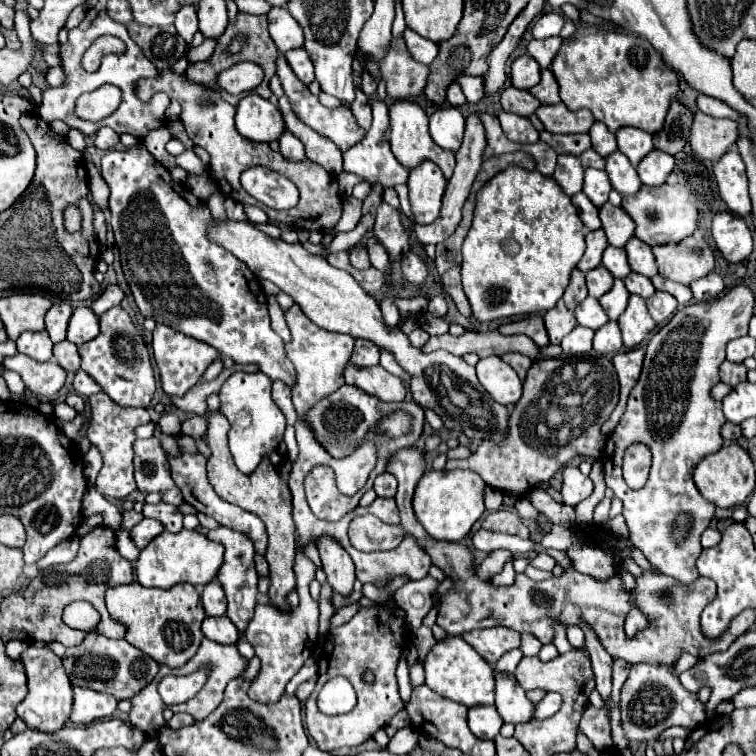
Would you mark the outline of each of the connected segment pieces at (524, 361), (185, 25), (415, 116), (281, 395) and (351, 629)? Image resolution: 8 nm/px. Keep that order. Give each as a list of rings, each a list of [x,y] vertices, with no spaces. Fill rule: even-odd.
[[[503,354],[501,356],[515,372],[517,372],[517,376],[521,378],[521,382],[525,380],[525,376],[527,376],[527,370],[529,370],[529,366],[533,364],[531,362],[531,358],[527,358],[527,356],[523,356],[523,354]]]
[[[181,6],[175,14],[175,28],[179,36],[185,42],[193,40],[193,34],[197,32],[197,16],[195,16],[195,6]]]
[[[393,100],[389,106],[389,118],[391,118],[391,128],[389,128],[389,142],[395,158],[405,166],[405,168],[415,168],[423,160],[433,160],[445,178],[451,178],[453,168],[455,168],[455,154],[433,144],[433,138],[429,136],[429,118],[425,110],[413,102],[413,100]]]
[[[281,380],[273,382],[273,400],[281,408],[281,412],[285,414],[287,424],[295,424],[297,416],[295,416],[293,404],[291,404],[291,390],[289,390],[287,384],[281,384]]]
[[[393,596],[385,604],[375,604],[371,608],[359,610],[359,614],[355,614],[347,624],[331,628],[331,632],[329,632],[329,638],[323,648],[327,656],[321,658],[318,666],[318,680],[317,686],[315,686],[317,692],[313,692],[309,696],[309,700],[305,702],[305,726],[307,726],[309,736],[315,740],[315,744],[321,750],[359,746],[359,744],[371,740],[373,734],[379,728],[383,728],[405,706],[399,696],[395,670],[397,670],[399,658],[411,638],[411,628],[403,616],[391,614],[387,618],[387,606],[395,608]],[[365,672],[371,672],[375,676],[375,680],[371,684],[365,684],[365,680],[363,680]],[[335,676],[343,676],[355,686],[357,706],[347,714],[323,716],[323,713],[319,712],[319,708],[317,708],[317,694],[319,694],[321,686]]]

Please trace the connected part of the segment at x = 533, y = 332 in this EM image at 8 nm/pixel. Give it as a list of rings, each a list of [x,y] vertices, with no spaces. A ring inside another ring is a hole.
[[[531,316],[531,318],[525,318],[525,320],[503,324],[499,328],[499,332],[501,334],[527,334],[541,348],[549,344],[549,336],[545,332],[545,324],[543,324],[541,316]]]

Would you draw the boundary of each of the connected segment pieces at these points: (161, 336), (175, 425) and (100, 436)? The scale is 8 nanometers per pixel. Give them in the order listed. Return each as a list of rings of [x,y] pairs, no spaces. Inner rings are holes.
[[[157,324],[157,328],[153,330],[151,346],[153,346],[155,364],[159,368],[161,386],[165,390],[165,394],[175,394],[175,396],[183,396],[191,386],[195,386],[197,380],[203,376],[205,368],[211,364],[211,360],[219,356],[219,352],[215,348],[211,348],[209,344],[183,336],[181,332],[175,332],[173,328],[169,328],[165,324]]]
[[[165,412],[161,416],[161,430],[171,436],[177,436],[181,432],[181,420],[177,418],[175,412]]]
[[[100,392],[96,399],[90,399],[91,418],[87,424],[87,436],[91,444],[101,452],[103,468],[97,476],[95,488],[109,498],[127,498],[135,490],[133,480],[133,442],[135,442],[135,428],[149,423],[149,412],[145,408],[124,408],[119,404],[111,404],[105,393]]]

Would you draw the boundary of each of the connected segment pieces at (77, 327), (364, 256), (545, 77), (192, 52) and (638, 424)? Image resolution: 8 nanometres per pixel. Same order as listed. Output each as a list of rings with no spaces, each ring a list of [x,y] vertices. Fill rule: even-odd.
[[[79,306],[73,310],[73,316],[69,320],[67,340],[81,346],[89,340],[93,340],[99,334],[99,318],[93,314],[89,306]]]
[[[355,244],[355,246],[351,246],[351,248],[349,248],[349,260],[351,260],[351,264],[353,264],[357,270],[371,268],[369,254],[367,254],[367,252],[365,252],[365,248],[361,248],[359,244]]]
[[[541,70],[541,82],[533,86],[529,92],[541,102],[541,104],[557,104],[557,102],[547,102],[547,100],[559,100],[559,84],[553,76],[551,70]]]
[[[209,40],[209,46],[197,46],[197,48],[189,48],[189,60],[191,62],[199,62],[199,60],[207,60],[211,54],[213,54],[213,46],[215,46],[215,40]]]
[[[743,284],[727,290],[713,302],[697,302],[679,308],[679,312],[651,336],[641,378],[629,394],[627,410],[607,438],[601,456],[607,488],[623,502],[629,540],[659,572],[681,584],[691,584],[699,578],[695,566],[701,554],[699,538],[709,528],[715,514],[715,506],[701,496],[691,476],[707,454],[723,446],[721,428],[727,420],[721,412],[721,402],[715,402],[709,390],[719,382],[719,364],[725,360],[727,342],[747,334],[753,310],[755,296],[751,288]],[[631,444],[645,444],[653,454],[649,480],[641,490],[631,490],[621,476],[623,452]],[[681,512],[689,512],[693,524],[677,542],[673,536],[673,520],[677,520]]]

